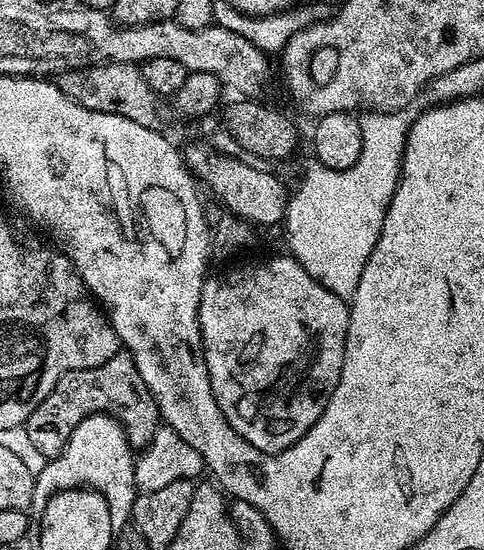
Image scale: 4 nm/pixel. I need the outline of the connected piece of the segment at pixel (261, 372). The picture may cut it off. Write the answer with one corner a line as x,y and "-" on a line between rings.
280,254
280,264
272,264
272,268
256,267
252,276
240,276
228,288
220,288
212,296
201,296
200,302
198,336
200,340
208,336
202,351
212,379
212,396
228,419
228,428
267,453
283,452
299,442
324,412
338,386
340,361
348,337
349,305
310,277
297,260
288,264
291,257

